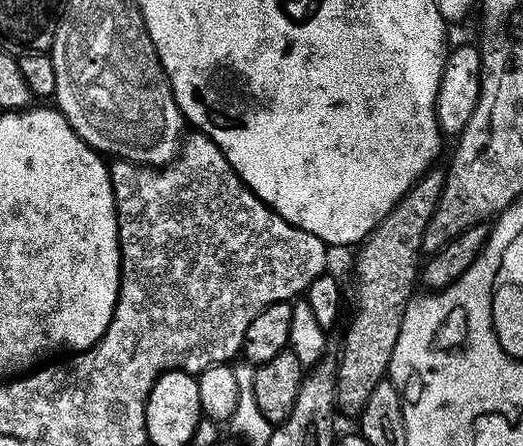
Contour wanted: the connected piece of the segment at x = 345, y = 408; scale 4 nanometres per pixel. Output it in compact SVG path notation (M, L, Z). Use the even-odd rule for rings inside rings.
M428 169L400 197L396 207L381 220L379 226L372 230L359 247L360 255L356 258L356 307L352 310L352 319L349 320L348 331L344 334L344 351L341 352L340 358L338 357L336 365L336 408L341 415L344 413L348 418L355 419L359 416L366 408L366 400L370 400L372 393L385 381L394 344L398 344L404 313L414 297L412 285L418 282L418 263L422 258L424 229L432 219L432 213L444 191L445 171L436 169Z

